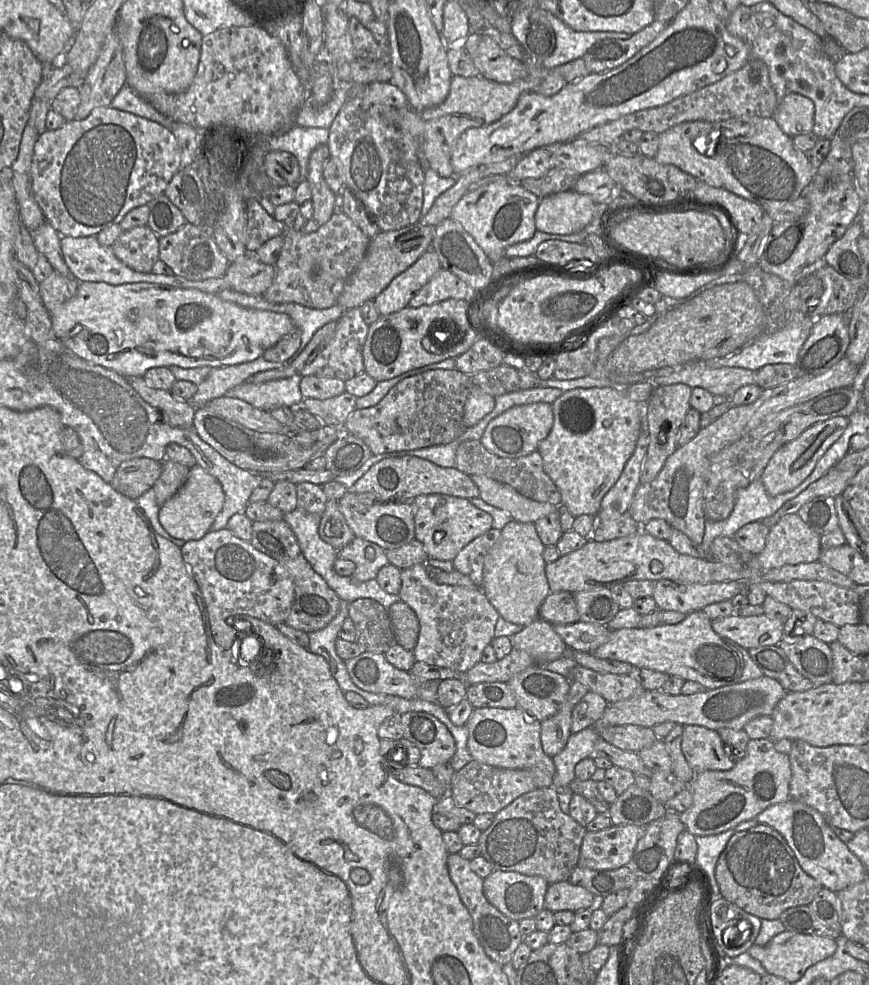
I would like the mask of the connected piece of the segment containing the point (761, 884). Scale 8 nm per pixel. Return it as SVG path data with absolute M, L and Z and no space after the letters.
M760 823L736 832L721 852L715 867L720 895L760 919L778 919L788 908L809 905L823 886L800 867L784 837Z

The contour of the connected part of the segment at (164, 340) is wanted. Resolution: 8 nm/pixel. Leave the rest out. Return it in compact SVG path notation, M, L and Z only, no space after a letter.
M79 282L76 295L57 307L49 315L53 333L66 350L91 364L114 370L126 378L142 377L150 368L161 366L169 367L175 365L182 368L206 366L217 368L250 362L263 356L266 350L273 347L295 327L292 318L285 313L245 308L235 303L222 300L217 294L210 294L193 288L185 289L145 282L121 285L110 285L105 282Z

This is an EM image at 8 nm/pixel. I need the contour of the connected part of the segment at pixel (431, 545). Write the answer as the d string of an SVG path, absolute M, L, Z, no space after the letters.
M445 494L420 495L412 500L412 505L414 507L415 539L423 544L428 556L433 559L452 561L468 543L492 528L492 516L466 498Z

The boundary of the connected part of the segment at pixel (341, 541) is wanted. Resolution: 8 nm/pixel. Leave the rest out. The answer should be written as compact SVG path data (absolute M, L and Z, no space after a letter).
M327 500L319 524L319 536L337 550L342 549L356 538L340 510L339 501Z

